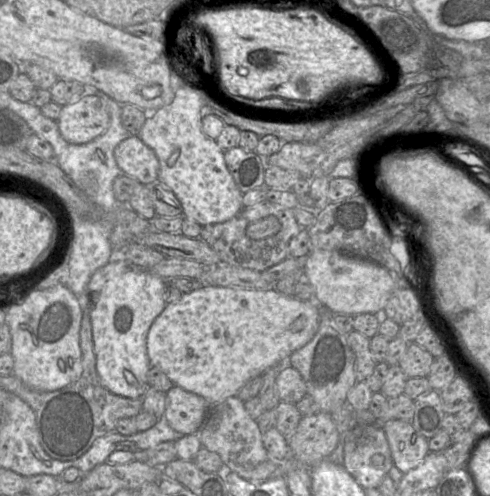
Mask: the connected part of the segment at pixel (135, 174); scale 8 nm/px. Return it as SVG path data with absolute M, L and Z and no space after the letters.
M128 136L121 141L114 149L114 159L122 174L142 185L151 185L158 180L157 156L138 136Z

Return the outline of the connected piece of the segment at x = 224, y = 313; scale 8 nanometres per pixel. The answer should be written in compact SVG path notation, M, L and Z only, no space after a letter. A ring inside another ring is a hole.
M201 286L183 293L175 303L167 304L152 323L146 340L147 355L152 367L163 371L174 386L203 397L210 405L236 396L252 378L272 366L287 363L288 357L307 344L320 323L320 306L315 301L302 301L285 296L268 287L265 290Z

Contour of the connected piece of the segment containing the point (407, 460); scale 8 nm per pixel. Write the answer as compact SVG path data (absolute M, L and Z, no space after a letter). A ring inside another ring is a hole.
M388 419L379 423L388 439L393 464L403 473L417 467L430 453L429 439L420 434L411 422Z

